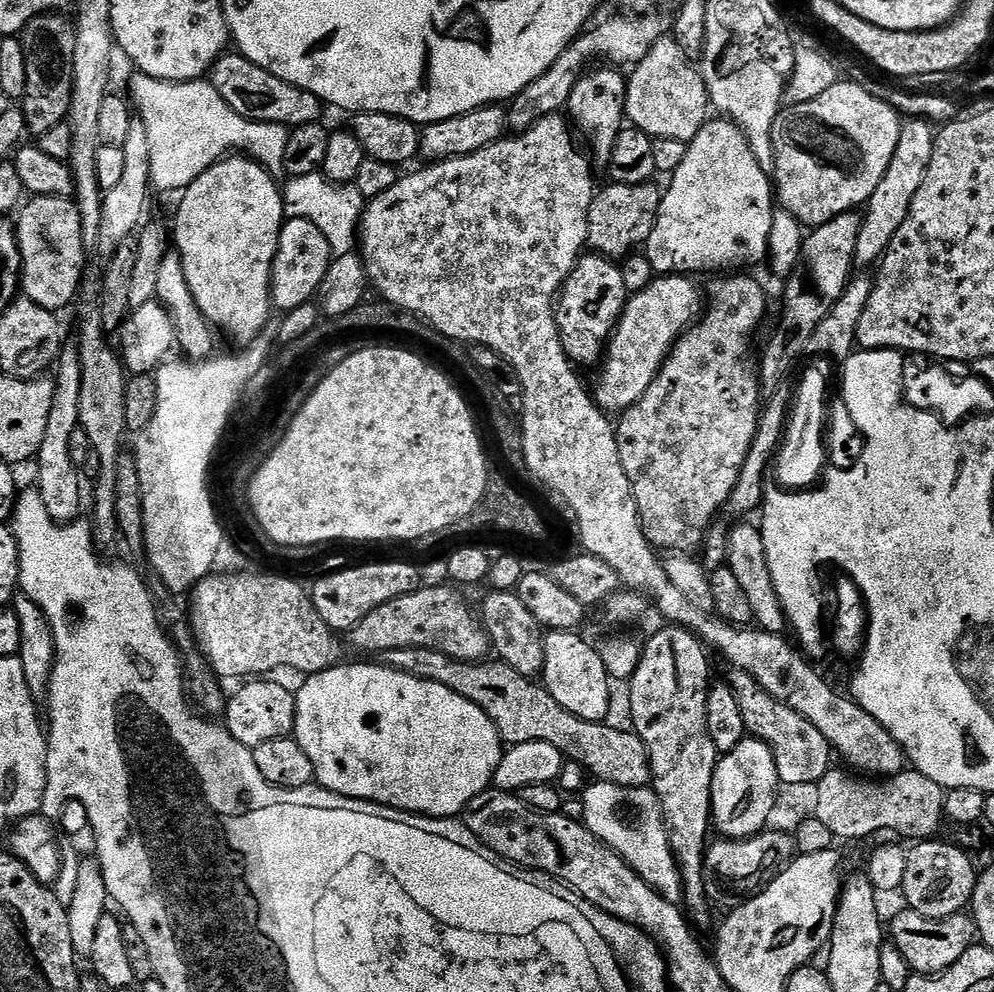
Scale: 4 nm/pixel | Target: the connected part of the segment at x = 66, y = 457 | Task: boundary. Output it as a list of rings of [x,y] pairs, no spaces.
[[[65,347],[61,351],[57,357],[54,373],[55,372],[56,376],[54,375],[52,380],[55,386],[54,398],[51,399],[50,415],[47,418],[46,431],[42,436],[42,446],[39,447],[36,455],[36,463],[38,462],[38,485],[36,485],[36,491],[42,498],[42,502],[45,503],[46,512],[54,518],[56,523],[66,524],[79,519],[81,515],[80,508],[82,506],[81,473],[79,469],[73,466],[70,459],[70,436],[74,434],[74,430],[76,430],[80,424],[78,411],[82,388],[82,368],[79,349],[77,347]]]

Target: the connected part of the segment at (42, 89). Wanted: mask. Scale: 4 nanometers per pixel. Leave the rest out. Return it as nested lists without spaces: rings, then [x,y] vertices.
[[[64,14],[36,16],[19,33],[18,39],[26,54],[26,94],[22,98],[24,126],[33,137],[54,130],[65,123],[72,97],[72,71],[74,70],[74,38],[76,30],[71,19]]]

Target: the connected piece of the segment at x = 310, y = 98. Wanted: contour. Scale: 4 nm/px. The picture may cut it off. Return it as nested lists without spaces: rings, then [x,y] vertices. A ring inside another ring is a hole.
[[[239,54],[218,57],[210,69],[210,83],[234,111],[242,114],[242,118],[282,124],[289,130],[317,123],[321,119],[320,115],[326,111],[324,101],[310,94],[310,90],[302,90],[290,82],[282,82],[282,78],[274,78],[270,70],[254,66],[254,62]]]

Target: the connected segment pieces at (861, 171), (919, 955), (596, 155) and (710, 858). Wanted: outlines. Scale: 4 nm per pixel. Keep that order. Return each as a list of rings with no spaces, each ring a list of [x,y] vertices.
[[[851,82],[830,86],[814,102],[781,107],[772,127],[776,155],[774,196],[779,207],[813,230],[844,212],[867,205],[874,190],[878,190],[878,182],[882,182],[882,174],[886,174],[886,166],[890,166],[890,158],[894,158],[901,123],[901,114],[891,105],[868,93],[862,85]]]
[[[903,910],[892,920],[890,928],[891,943],[906,958],[908,967],[913,973],[922,976],[938,976],[962,958],[966,950],[970,950],[978,940],[976,923],[968,914],[947,916],[944,920],[931,920],[911,910]]]
[[[596,67],[585,71],[580,81],[574,86],[566,105],[566,112],[575,131],[577,133],[584,132],[585,138],[588,139],[589,149],[587,148],[587,151],[590,153],[591,163],[596,166],[599,164],[607,166],[610,162],[610,154],[614,154],[614,142],[618,138],[618,134],[626,127],[624,99],[627,96],[628,82],[625,73],[615,67]]]
[[[765,830],[756,836],[747,836],[745,840],[713,839],[708,845],[707,854],[704,855],[704,871],[707,879],[728,892],[752,894],[763,889],[770,873],[779,872],[798,852],[796,841],[789,833],[787,836],[784,832],[772,831]]]

